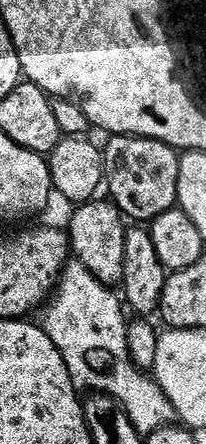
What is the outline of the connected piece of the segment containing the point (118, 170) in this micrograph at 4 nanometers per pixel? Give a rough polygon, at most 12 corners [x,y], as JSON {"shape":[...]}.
{"shape":[[140,135],[106,148],[110,198],[128,220],[179,203],[180,152]]}

